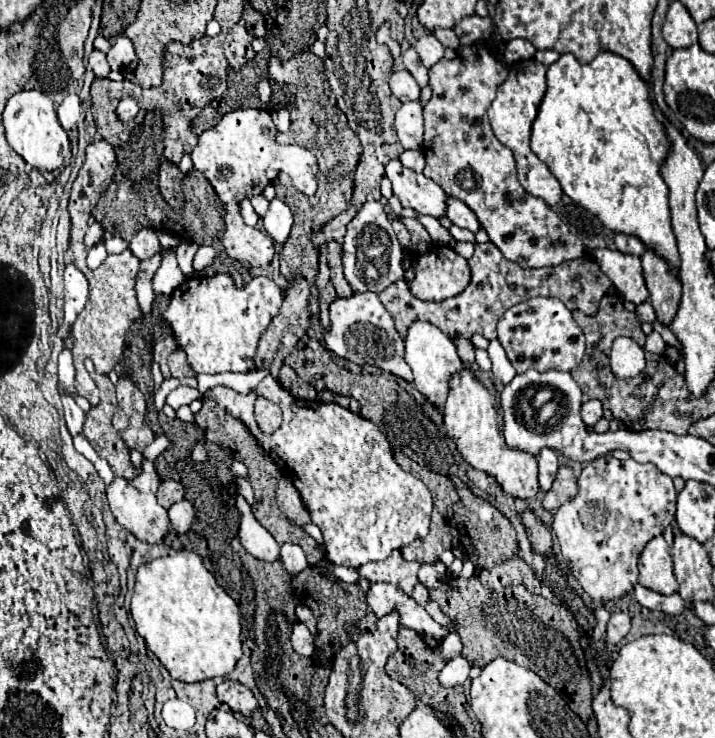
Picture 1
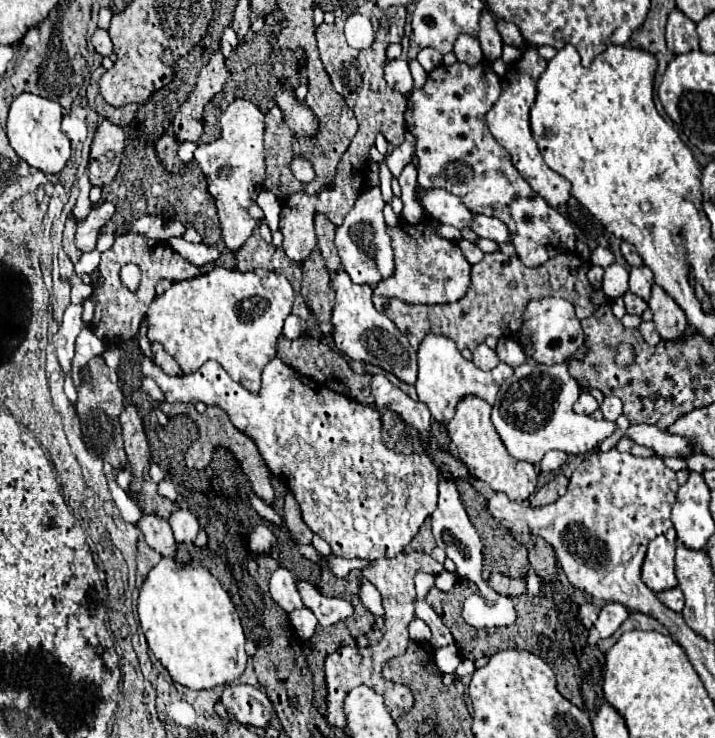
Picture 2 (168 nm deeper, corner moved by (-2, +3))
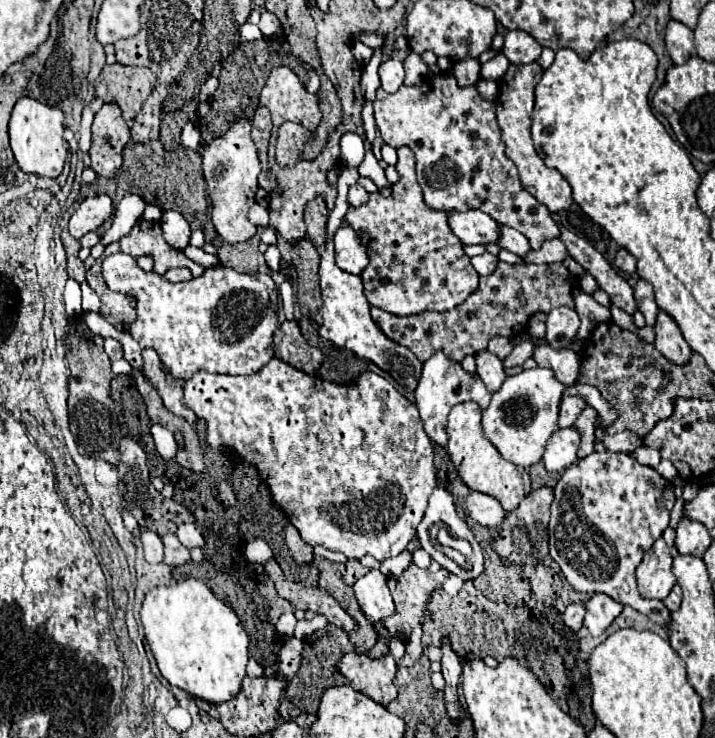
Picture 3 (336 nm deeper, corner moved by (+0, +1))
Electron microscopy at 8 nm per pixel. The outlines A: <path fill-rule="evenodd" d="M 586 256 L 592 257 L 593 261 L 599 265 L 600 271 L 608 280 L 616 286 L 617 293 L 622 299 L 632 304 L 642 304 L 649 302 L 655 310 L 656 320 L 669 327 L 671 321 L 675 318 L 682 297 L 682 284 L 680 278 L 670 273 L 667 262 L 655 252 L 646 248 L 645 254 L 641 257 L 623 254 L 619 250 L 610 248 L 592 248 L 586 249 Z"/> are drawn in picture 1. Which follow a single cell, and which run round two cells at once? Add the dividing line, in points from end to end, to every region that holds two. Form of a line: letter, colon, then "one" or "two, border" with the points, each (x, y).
A: two, border (640, 257), (643, 279), (647, 290), (646, 301)

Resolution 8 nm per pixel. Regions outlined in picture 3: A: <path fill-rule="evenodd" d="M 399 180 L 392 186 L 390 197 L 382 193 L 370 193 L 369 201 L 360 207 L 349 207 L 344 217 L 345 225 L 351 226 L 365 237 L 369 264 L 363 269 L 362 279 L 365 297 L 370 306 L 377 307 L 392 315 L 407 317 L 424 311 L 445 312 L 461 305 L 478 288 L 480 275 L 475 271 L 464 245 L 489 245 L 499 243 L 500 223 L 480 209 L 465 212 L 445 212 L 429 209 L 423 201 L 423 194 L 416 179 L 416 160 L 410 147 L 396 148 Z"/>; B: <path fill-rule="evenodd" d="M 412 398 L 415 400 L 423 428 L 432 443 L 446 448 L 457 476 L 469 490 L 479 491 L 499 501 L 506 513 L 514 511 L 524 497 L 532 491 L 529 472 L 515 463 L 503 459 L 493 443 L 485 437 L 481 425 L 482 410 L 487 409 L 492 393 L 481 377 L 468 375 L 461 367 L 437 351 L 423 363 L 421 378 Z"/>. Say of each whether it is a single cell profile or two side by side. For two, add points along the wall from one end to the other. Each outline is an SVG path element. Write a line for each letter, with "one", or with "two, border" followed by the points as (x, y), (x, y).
A: two, border (448, 214), (448, 226), (464, 244)
B: two, border (481, 410), (469, 400), (459, 403), (449, 412), (446, 420), (446, 447)

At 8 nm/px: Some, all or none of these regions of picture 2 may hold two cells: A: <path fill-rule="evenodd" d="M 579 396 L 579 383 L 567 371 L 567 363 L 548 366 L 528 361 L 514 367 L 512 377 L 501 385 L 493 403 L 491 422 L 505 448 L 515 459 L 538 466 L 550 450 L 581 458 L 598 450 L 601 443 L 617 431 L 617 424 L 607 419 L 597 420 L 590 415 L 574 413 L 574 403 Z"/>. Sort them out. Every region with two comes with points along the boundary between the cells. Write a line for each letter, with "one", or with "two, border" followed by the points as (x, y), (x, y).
A: one

